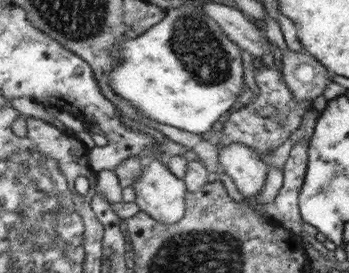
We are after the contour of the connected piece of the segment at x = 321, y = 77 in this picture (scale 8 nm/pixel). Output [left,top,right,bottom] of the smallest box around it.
[280,50,330,102]

